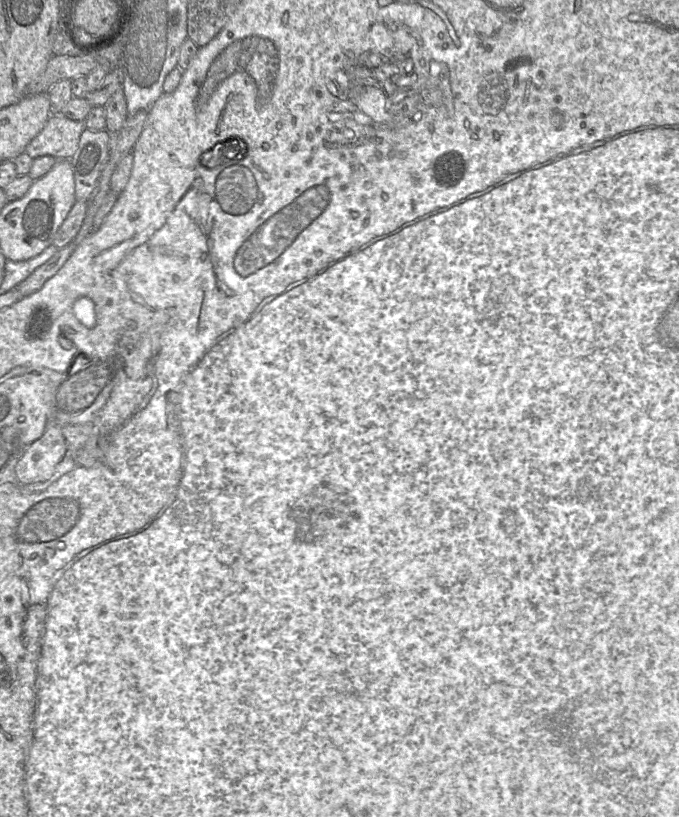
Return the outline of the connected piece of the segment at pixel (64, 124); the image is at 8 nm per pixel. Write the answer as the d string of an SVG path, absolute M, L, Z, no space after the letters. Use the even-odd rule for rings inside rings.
M52 114L41 132L27 145L25 153L32 159L53 156L56 159L70 160L85 128L84 121Z

